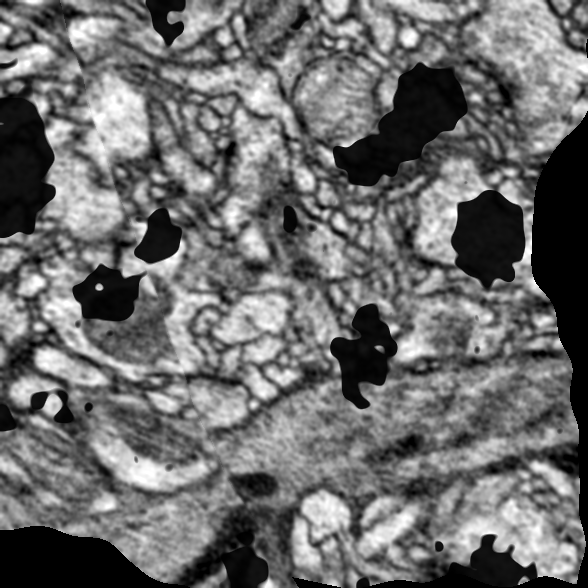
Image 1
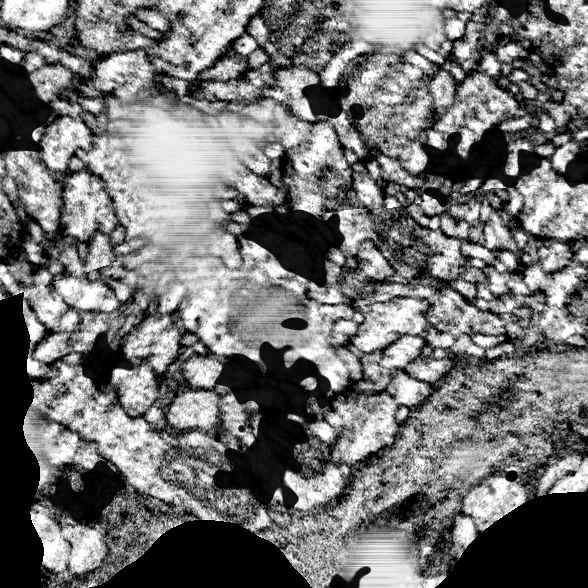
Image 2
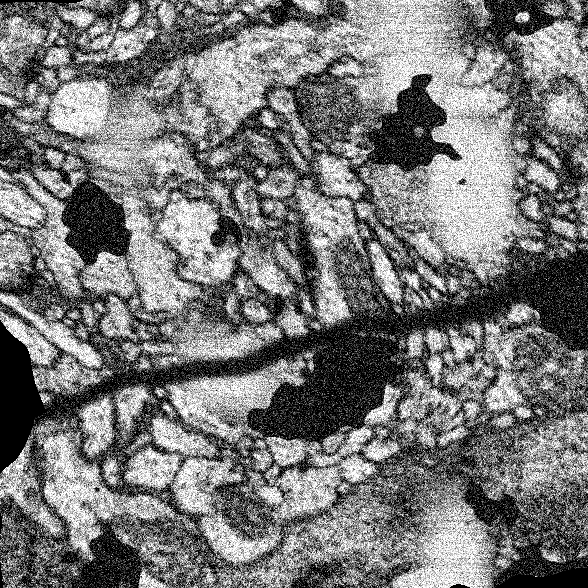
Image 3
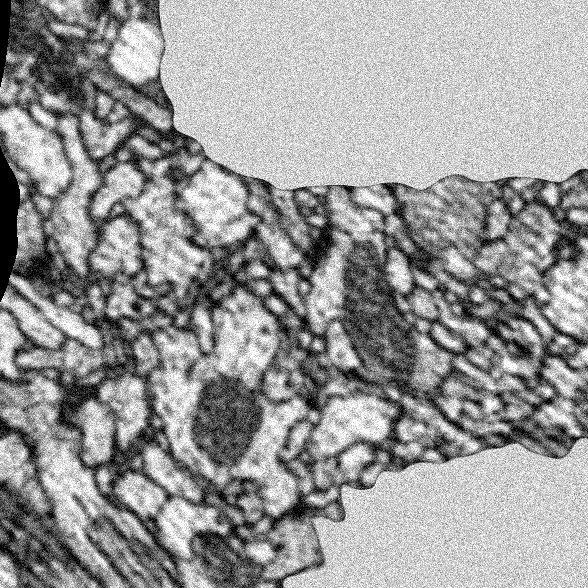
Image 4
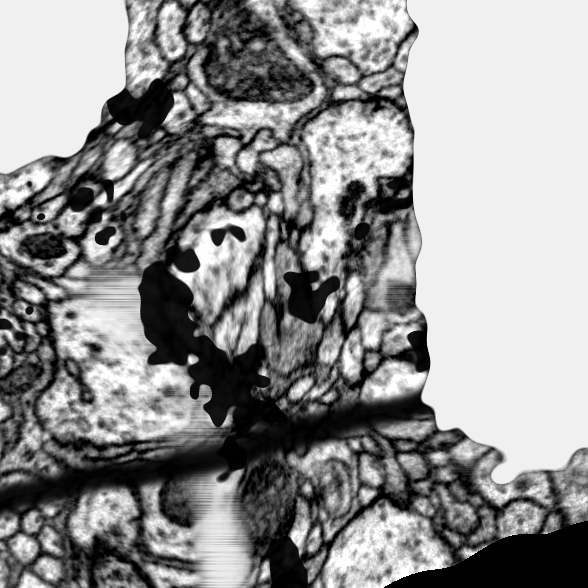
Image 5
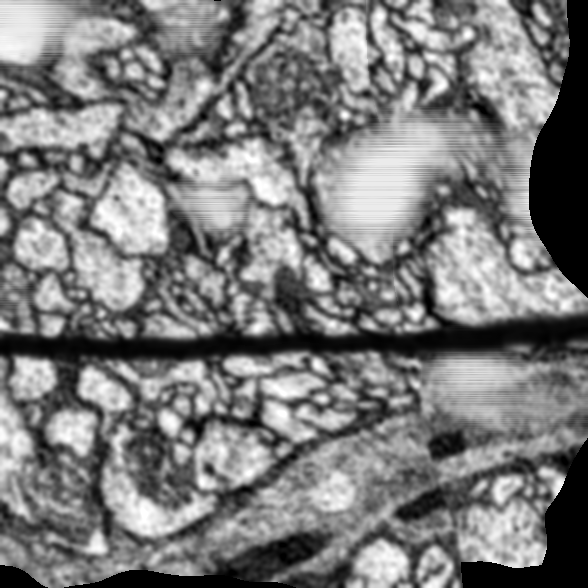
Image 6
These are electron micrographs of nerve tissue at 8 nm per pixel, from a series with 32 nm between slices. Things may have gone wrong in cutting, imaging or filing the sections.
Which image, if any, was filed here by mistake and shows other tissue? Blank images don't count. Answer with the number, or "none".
5

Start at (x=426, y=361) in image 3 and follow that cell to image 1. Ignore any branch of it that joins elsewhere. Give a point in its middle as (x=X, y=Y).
(x=335, y=292)

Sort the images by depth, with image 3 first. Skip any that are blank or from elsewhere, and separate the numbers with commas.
3, 4, 2, 1, 6

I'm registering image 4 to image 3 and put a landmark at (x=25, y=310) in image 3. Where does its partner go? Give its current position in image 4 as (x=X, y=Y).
(x=34, y=294)

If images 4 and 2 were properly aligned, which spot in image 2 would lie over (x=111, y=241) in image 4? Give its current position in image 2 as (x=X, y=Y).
(x=80, y=200)

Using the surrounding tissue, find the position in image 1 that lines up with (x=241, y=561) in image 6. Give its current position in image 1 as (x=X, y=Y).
(x=240, y=511)

